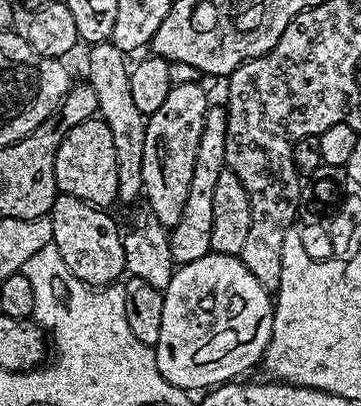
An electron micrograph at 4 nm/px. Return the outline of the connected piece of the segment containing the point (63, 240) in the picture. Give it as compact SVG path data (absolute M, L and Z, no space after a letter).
M57 193L50 211L52 220L51 245L62 252L66 270L74 272L87 286L99 288L113 285L119 274L125 273L124 239L107 209L91 206L69 194Z

